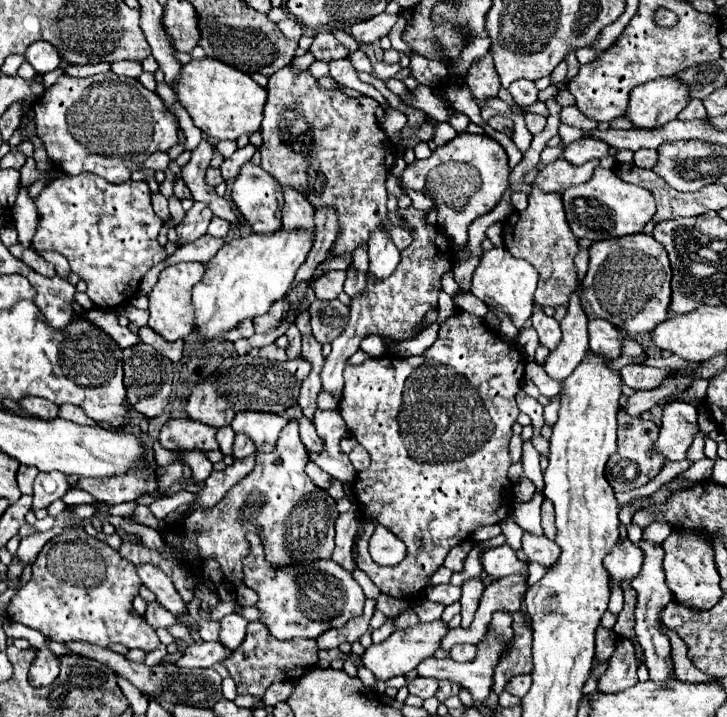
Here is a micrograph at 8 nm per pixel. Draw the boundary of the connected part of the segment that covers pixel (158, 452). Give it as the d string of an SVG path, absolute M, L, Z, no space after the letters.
M155 440L154 445L155 462L158 466L166 466L172 461L180 458L181 451L169 451L161 446L158 440Z

